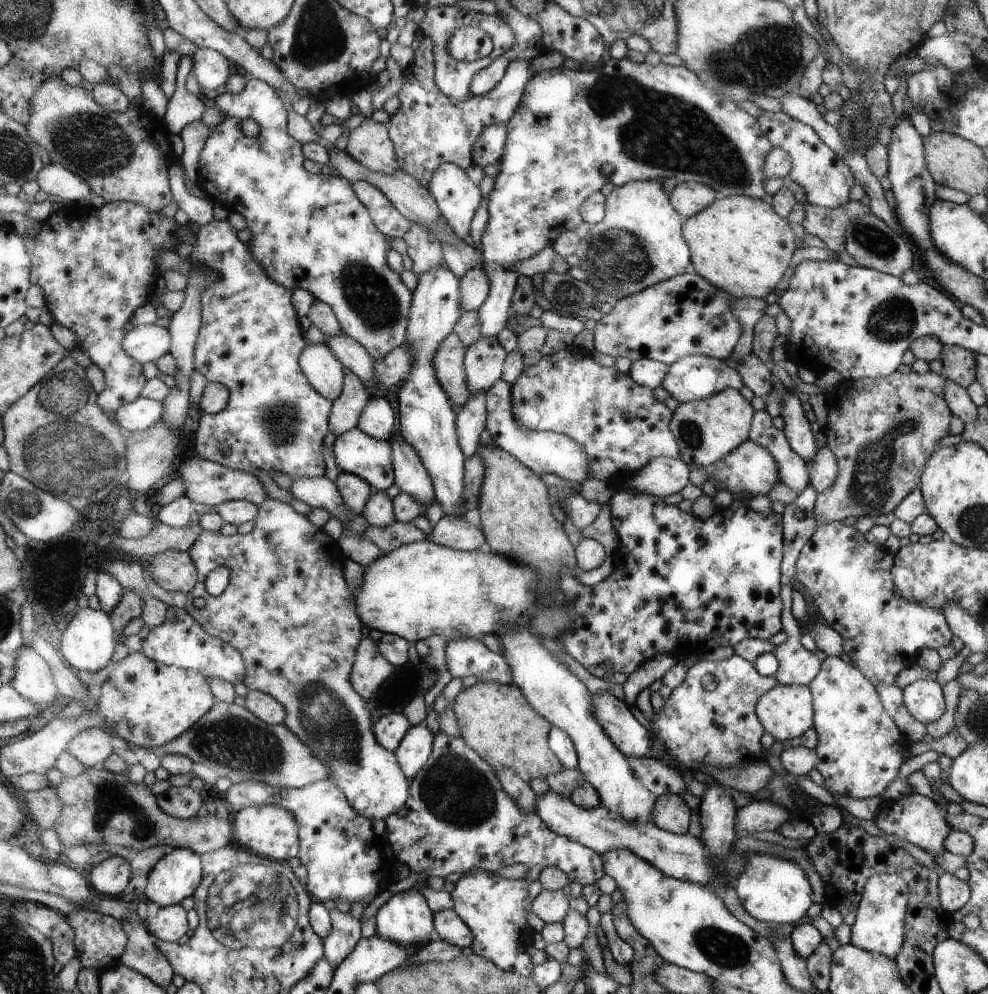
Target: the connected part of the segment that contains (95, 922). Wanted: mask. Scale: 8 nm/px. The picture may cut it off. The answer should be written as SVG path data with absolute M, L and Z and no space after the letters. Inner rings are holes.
M82 909L68 914L66 920L68 920L68 926L72 926L72 938L74 938L74 948L76 948L75 956L80 960L80 968L93 969L96 974L100 974L104 969L119 965L127 944L127 935L122 922L95 911Z

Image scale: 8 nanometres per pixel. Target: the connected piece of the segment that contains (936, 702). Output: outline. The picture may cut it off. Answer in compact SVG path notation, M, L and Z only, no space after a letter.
M926 678L911 683L903 689L903 702L910 715L924 725L943 716L946 704L942 686Z

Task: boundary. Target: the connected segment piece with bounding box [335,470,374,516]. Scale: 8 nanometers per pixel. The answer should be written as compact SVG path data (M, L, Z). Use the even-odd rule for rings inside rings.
M342 470L338 478L336 478L335 483L344 504L348 506L354 514L362 516L364 506L366 506L370 494L374 491L371 486L359 476Z

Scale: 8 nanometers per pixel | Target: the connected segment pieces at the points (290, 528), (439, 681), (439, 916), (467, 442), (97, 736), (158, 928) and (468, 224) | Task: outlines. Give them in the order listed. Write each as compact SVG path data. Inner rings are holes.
M269 497L260 504L254 517L254 528L247 534L234 534L232 536L224 536L219 531L202 531L200 536L196 538L196 542L189 548L190 556L193 557L194 564L197 567L197 586L192 591L187 593L187 601L185 604L186 612L190 613L190 616L194 617L194 620L198 621L198 624L202 625L202 628L206 629L206 632L210 633L210 636L214 638L220 638L220 640L226 641L226 644L238 644L238 648L242 648L242 652L246 652L246 660L250 660L250 680L246 680L244 684L249 691L265 691L277 700L286 711L283 724L290 729L290 732L294 732L300 740L306 740L307 744L310 744L310 749L314 748L314 756L322 761L325 761L329 773L329 780L333 781L341 790L342 793L349 800L349 805L367 820L372 822L378 820L385 820L388 816L393 815L401 811L405 804L409 801L410 792L410 780L404 774L404 770L401 769L400 762L397 760L396 753L385 749L378 741L377 737L373 733L372 714L370 710L366 708L366 702L361 696L356 694L354 687L350 682L350 673L352 672L352 665L355 661L357 648L361 644L362 635L362 622L361 617L357 614L357 605L352 600L352 592L350 587L344 580L344 570L342 570L342 552L338 550L337 541L330 542L318 542L314 538L330 538L330 536L318 528L314 528L310 524L308 518L304 518L304 515L300 516L292 506L288 506L288 503L278 502L276 499L270 499ZM215 568L228 568L230 570L230 582L226 586L226 590L218 596L212 596L204 590L204 580L207 572L214 570Z
M434 634L424 640L418 640L415 644L420 660L432 668L437 676L434 685L424 695L425 705L433 707L435 698L443 693L447 684L454 678L446 664L446 640Z
M445 909L436 914L436 930L439 939L459 947L471 947L473 937L453 909Z
M486 392L472 394L465 406L457 410L458 440L466 457L478 453L480 434L484 432L486 419Z
M86 728L76 734L68 746L68 751L82 765L105 769L105 760L116 750L114 736L99 728Z
M178 904L170 907L160 907L154 918L148 917L144 924L147 932L162 941L177 943L188 932L186 910Z
M443 163L433 173L431 181L427 185L428 193L434 198L440 215L444 221L454 230L453 234L460 239L471 235L472 219L483 200L479 186L476 186L465 174L465 170L451 163Z

